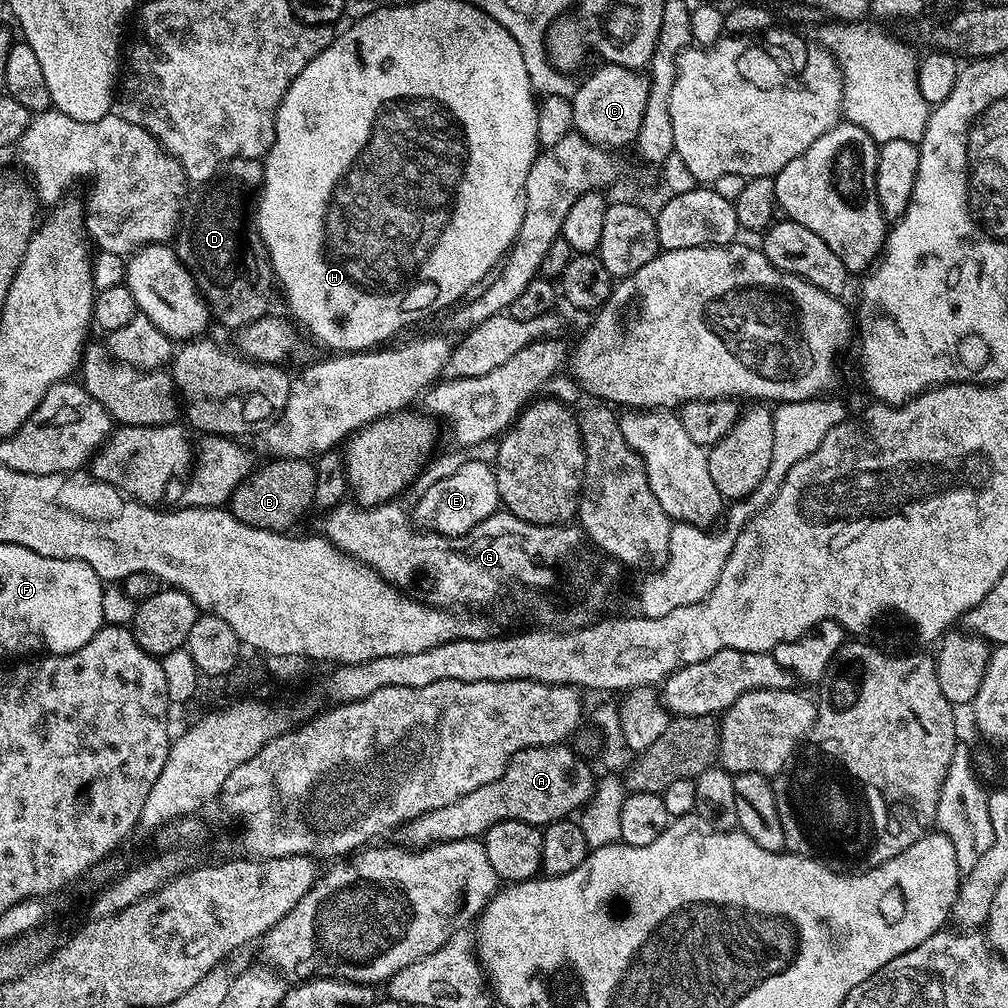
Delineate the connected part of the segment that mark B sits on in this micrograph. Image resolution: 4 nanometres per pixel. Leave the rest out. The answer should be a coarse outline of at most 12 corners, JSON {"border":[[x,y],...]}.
{"border":[[272,458],[236,487],[238,522],[287,533],[313,507],[311,459]]}

